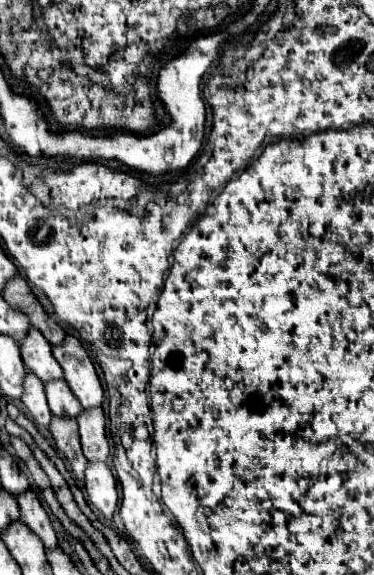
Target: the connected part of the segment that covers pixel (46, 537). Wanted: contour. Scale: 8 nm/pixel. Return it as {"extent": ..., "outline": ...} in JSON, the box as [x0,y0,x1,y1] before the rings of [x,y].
{"extent":[17,489,57,547],"outline":[[[27,489],[25,493],[21,493],[17,497],[19,509],[21,509],[21,521],[25,525],[31,527],[31,531],[35,531],[45,547],[57,547],[57,537],[55,537],[55,529],[51,525],[51,519],[47,515],[47,511],[43,509],[37,493],[33,489]]]}

